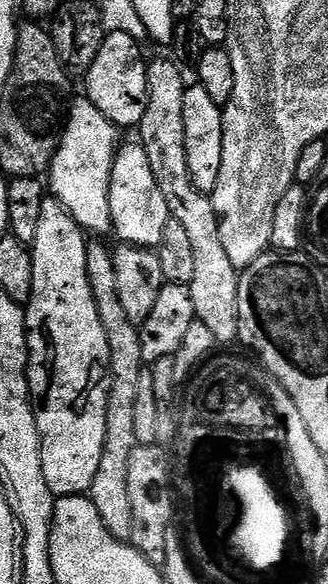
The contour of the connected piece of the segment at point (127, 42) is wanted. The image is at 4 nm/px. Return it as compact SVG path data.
M122 32L105 34L102 40L102 48L98 48L98 56L94 56L94 64L90 64L88 73L83 75L82 82L86 89L86 97L118 128L124 126L139 127L142 116L146 116L146 104L148 103L148 63L144 58L141 43L134 40L134 36L126 36Z

